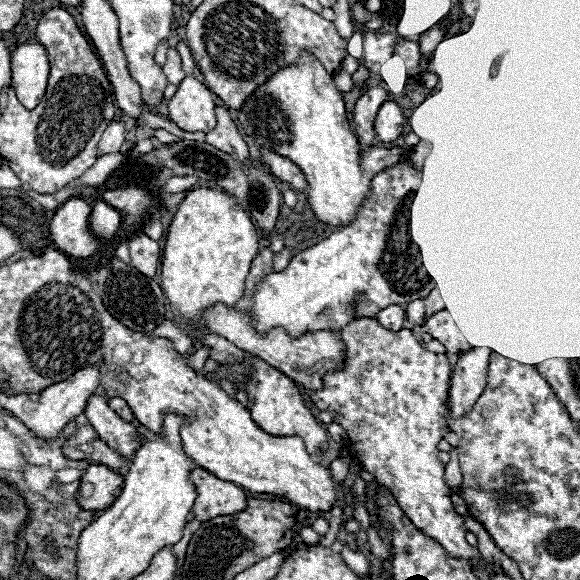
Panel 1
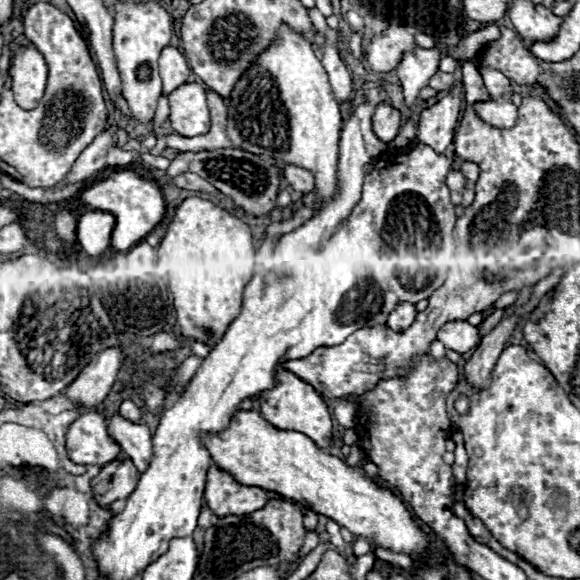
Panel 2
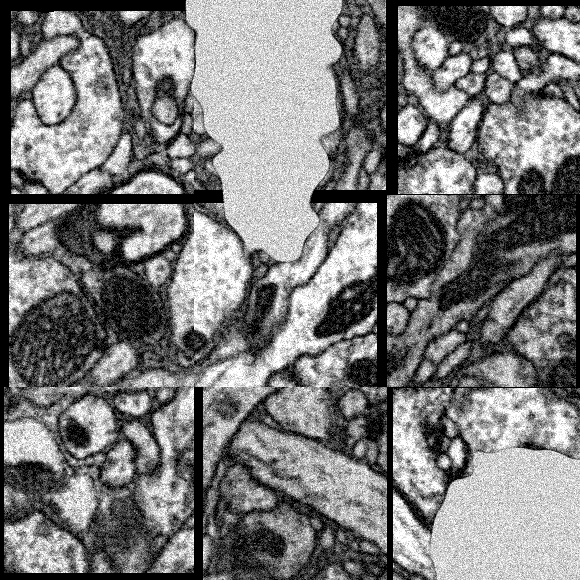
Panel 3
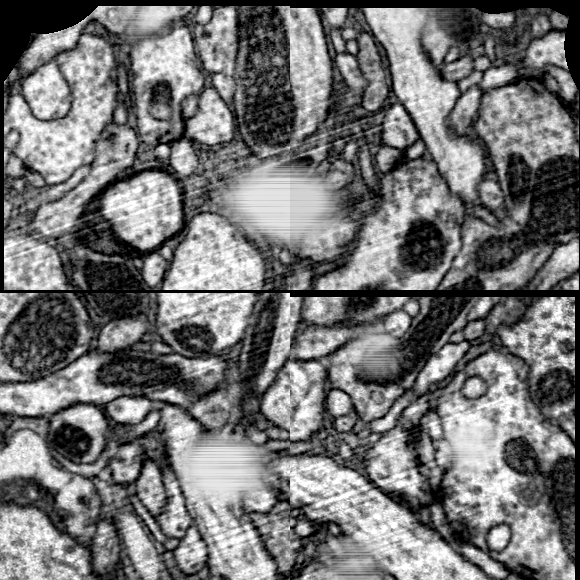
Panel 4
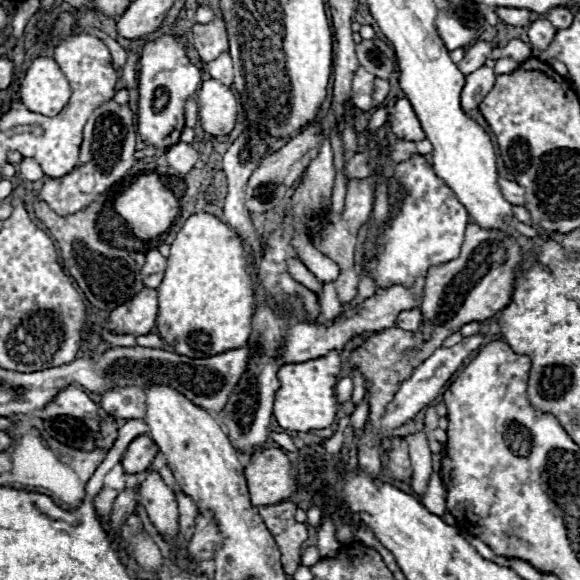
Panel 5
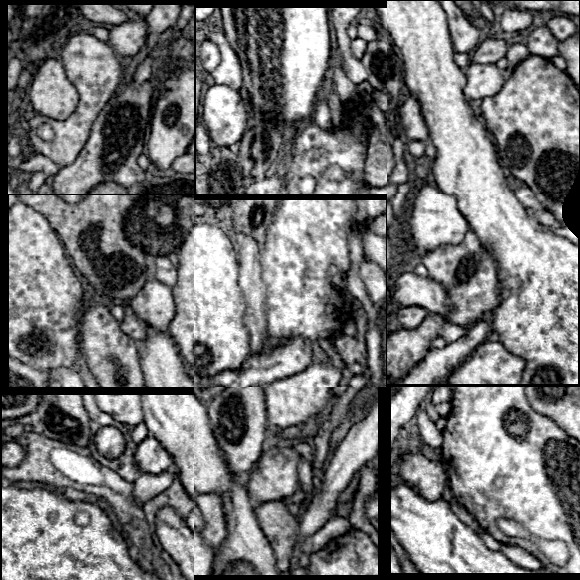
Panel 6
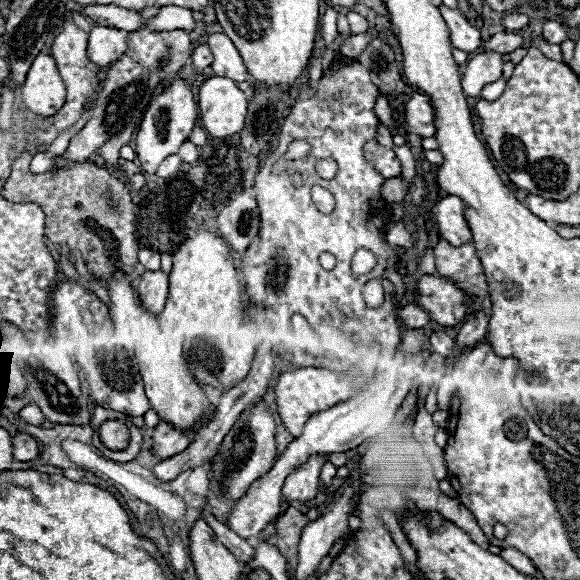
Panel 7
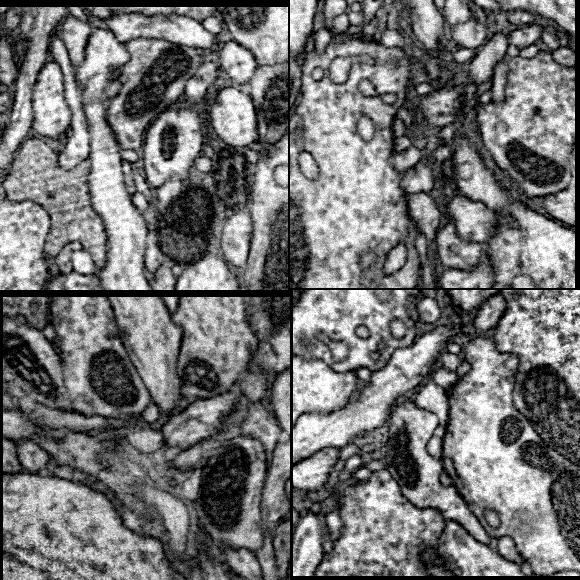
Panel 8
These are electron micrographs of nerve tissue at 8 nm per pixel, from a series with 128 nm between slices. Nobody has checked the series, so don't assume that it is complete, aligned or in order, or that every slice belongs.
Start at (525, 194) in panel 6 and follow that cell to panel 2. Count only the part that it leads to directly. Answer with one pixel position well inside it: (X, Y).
(456, 184)

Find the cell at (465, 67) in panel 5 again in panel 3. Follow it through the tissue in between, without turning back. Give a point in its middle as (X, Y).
(457, 66)

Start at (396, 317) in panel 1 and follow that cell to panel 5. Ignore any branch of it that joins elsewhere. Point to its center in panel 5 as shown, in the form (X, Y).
(410, 319)

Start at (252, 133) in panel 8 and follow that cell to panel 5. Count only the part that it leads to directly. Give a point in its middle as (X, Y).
(218, 106)

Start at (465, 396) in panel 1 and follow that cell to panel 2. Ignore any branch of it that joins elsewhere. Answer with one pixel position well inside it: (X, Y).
(487, 353)

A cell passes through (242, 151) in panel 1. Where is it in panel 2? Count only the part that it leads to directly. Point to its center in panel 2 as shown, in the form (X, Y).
(218, 139)

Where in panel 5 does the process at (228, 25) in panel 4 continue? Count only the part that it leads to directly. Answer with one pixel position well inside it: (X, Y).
(211, 39)

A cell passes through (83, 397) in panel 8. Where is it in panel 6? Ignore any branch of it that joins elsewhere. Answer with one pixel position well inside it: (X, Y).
(113, 358)

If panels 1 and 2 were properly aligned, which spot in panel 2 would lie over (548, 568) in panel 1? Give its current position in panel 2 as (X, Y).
(555, 567)

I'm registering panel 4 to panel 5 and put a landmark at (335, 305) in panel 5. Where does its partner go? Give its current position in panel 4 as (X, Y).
(330, 312)

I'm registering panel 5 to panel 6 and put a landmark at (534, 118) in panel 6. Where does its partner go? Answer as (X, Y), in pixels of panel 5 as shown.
(535, 117)

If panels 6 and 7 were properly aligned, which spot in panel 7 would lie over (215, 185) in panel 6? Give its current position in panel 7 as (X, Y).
(206, 177)

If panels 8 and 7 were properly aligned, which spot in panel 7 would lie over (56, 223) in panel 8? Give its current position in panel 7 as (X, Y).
(52, 217)

